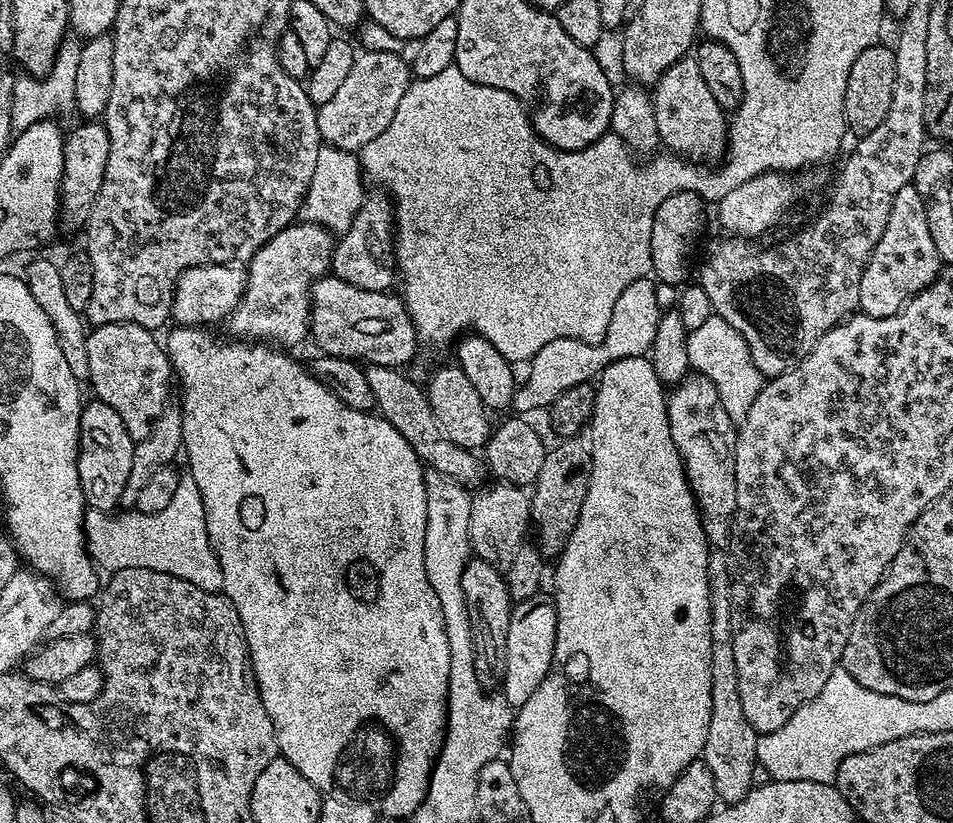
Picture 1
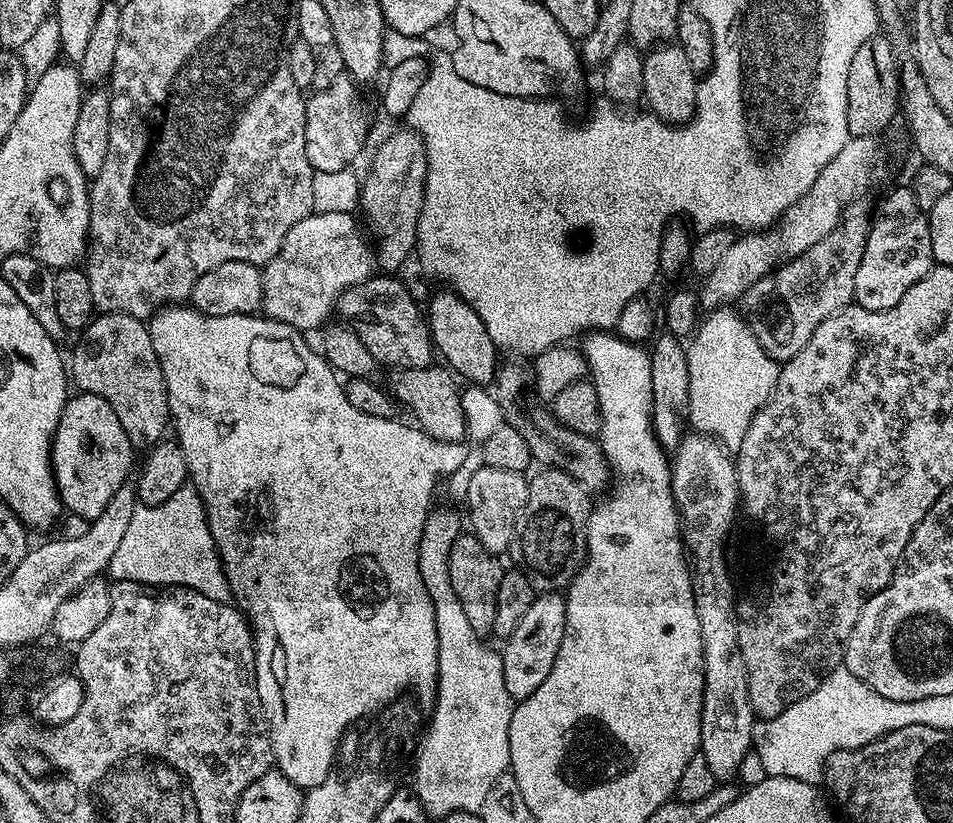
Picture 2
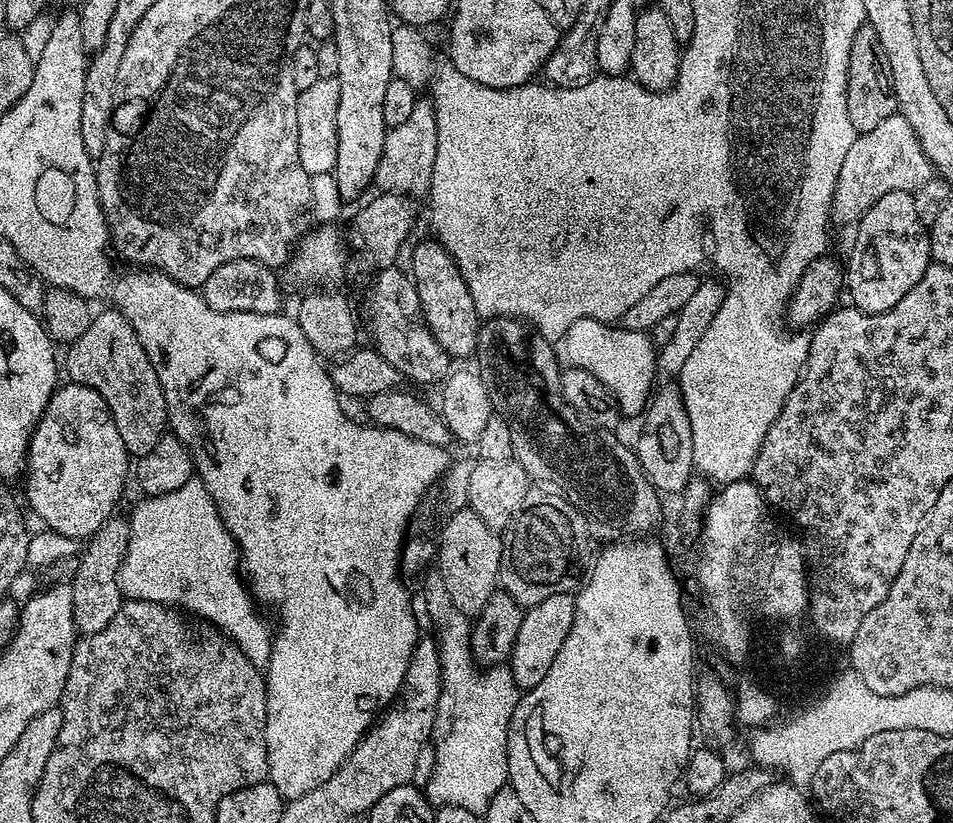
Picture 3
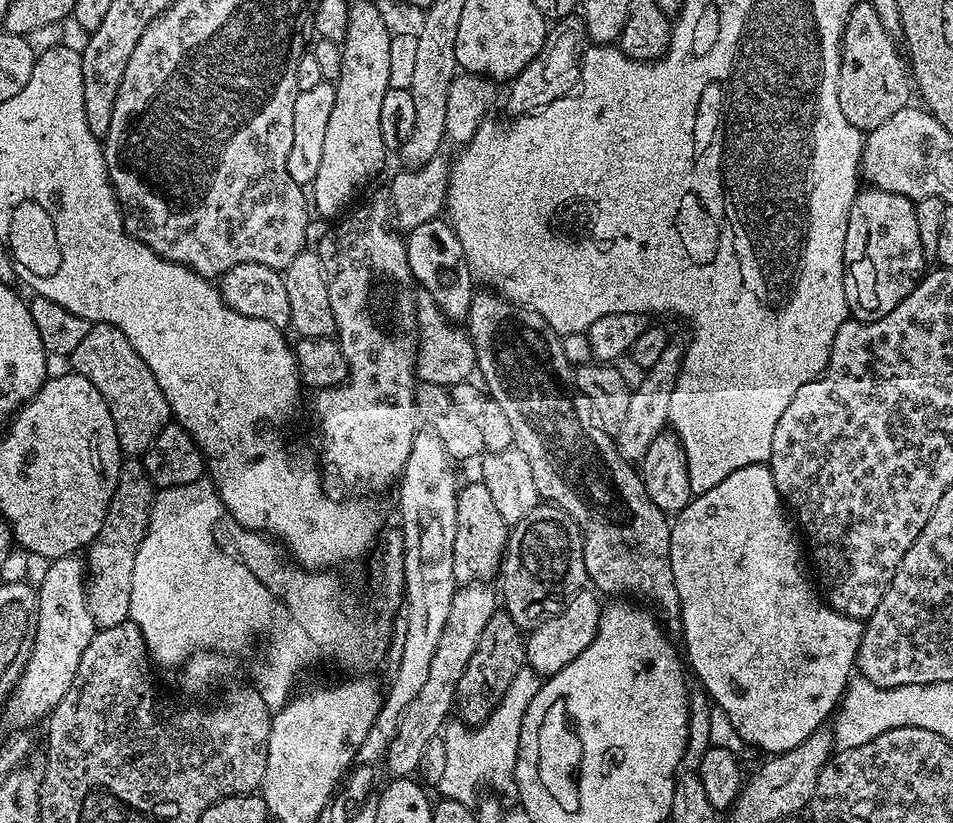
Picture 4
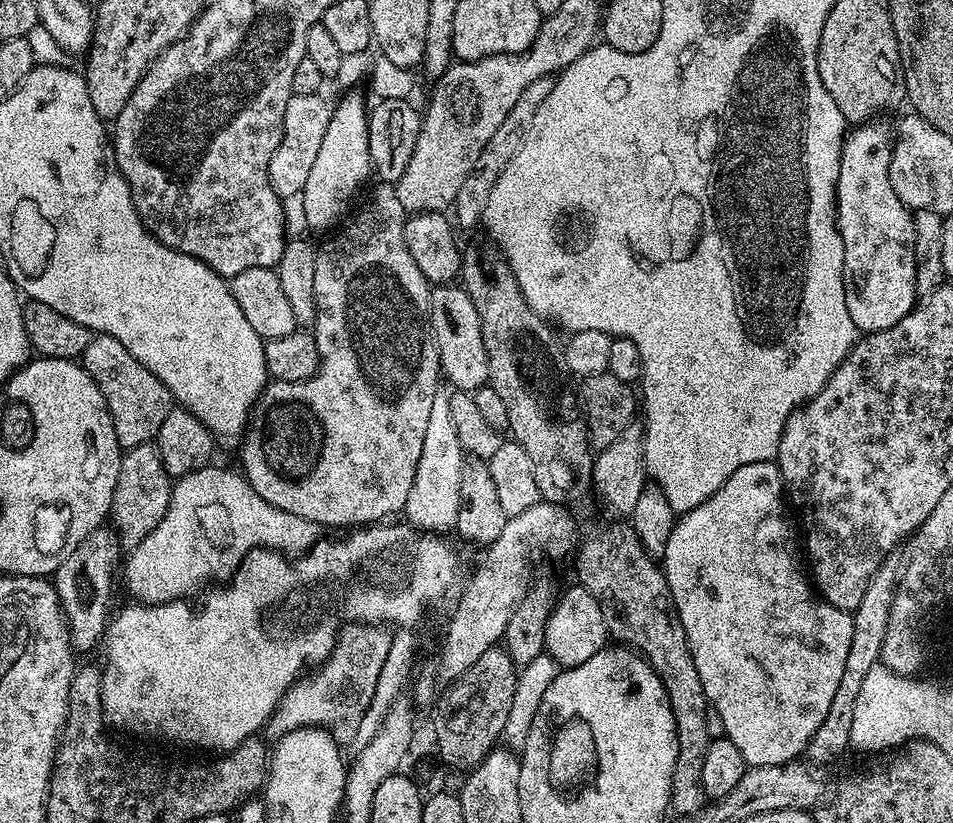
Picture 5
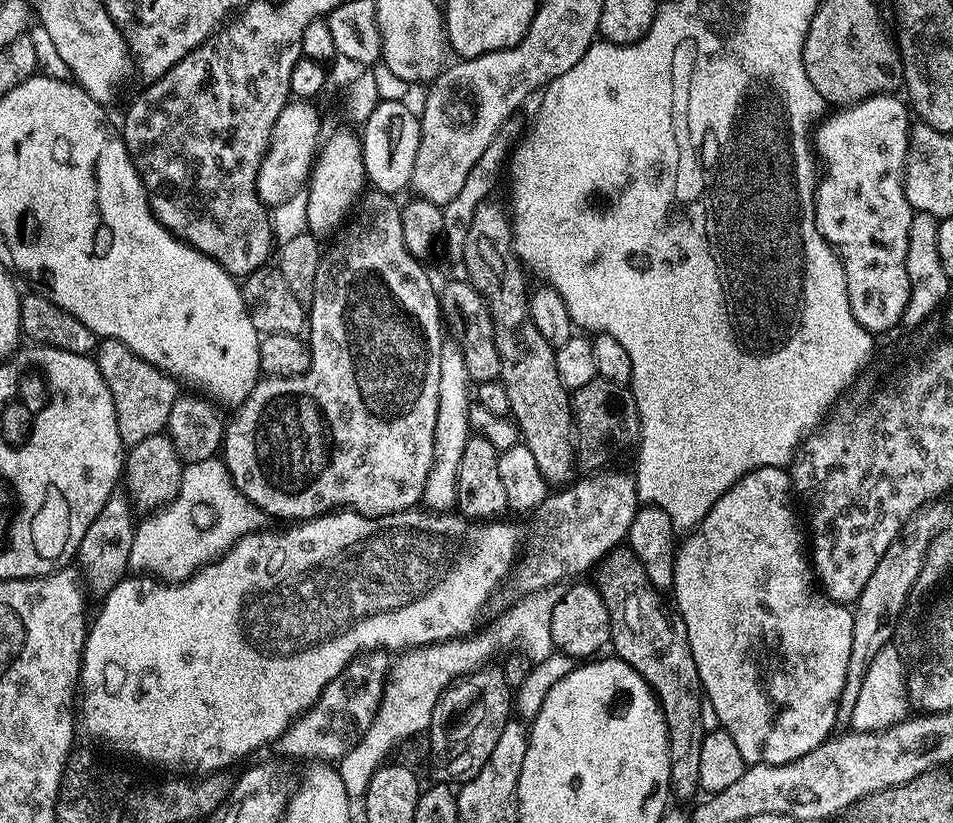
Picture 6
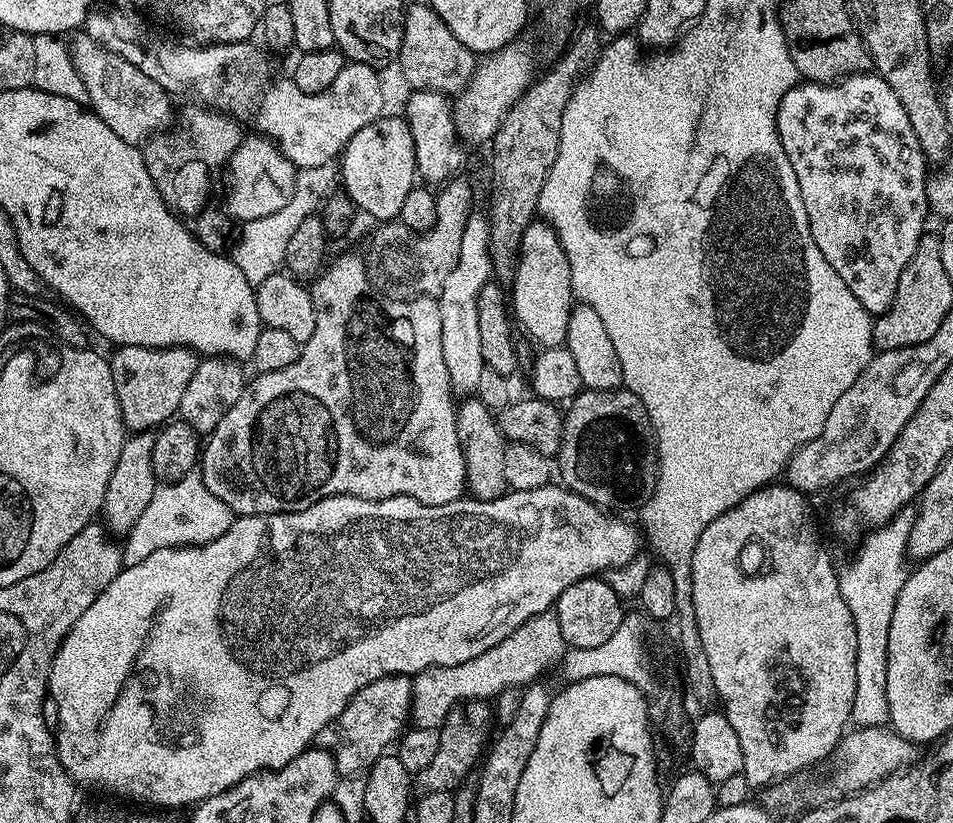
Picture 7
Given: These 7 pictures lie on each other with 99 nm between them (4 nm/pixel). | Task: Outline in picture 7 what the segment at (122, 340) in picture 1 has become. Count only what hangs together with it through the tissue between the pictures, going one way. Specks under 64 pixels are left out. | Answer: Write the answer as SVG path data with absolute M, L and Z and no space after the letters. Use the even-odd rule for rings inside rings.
M119 345L110 356L108 365L114 374L114 390L118 394L118 406L122 410L122 422L129 433L152 432L168 423L180 411L182 393L190 383L194 370L198 370L201 357L190 348L147 348L146 346Z

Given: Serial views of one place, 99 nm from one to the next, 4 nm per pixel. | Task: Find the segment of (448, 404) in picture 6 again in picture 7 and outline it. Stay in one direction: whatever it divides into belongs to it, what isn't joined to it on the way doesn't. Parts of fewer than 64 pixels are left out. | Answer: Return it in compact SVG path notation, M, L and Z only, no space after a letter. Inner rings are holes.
M473 214L462 233L462 251L458 254L458 262L454 270L450 270L450 278L446 278L446 286L442 286L438 297L442 314L442 358L446 361L446 374L450 376L452 391L456 394L475 393L486 366L478 331L478 294L493 276L488 218L484 214Z

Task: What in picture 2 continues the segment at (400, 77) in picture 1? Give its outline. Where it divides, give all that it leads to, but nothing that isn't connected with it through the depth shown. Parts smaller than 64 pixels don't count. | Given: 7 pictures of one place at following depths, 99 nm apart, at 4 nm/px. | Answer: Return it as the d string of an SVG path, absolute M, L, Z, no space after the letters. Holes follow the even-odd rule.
M345 74L330 82L330 86L313 91L307 97L306 110L306 158L313 173L341 171L355 165L356 155L364 148L364 135L368 124L360 109L360 96L351 76Z

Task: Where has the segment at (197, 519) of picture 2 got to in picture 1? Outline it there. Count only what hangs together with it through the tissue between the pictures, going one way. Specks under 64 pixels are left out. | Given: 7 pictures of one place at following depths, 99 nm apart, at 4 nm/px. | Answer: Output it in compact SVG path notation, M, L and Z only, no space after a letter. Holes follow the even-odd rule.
M181 475L178 490L166 510L158 510L158 514L124 510L119 514L121 516L88 508L84 518L88 555L105 573L149 568L194 582L194 586L202 586L202 590L218 592L223 589L222 570L212 552L212 543L208 541L202 494L198 494L198 486L192 476Z

